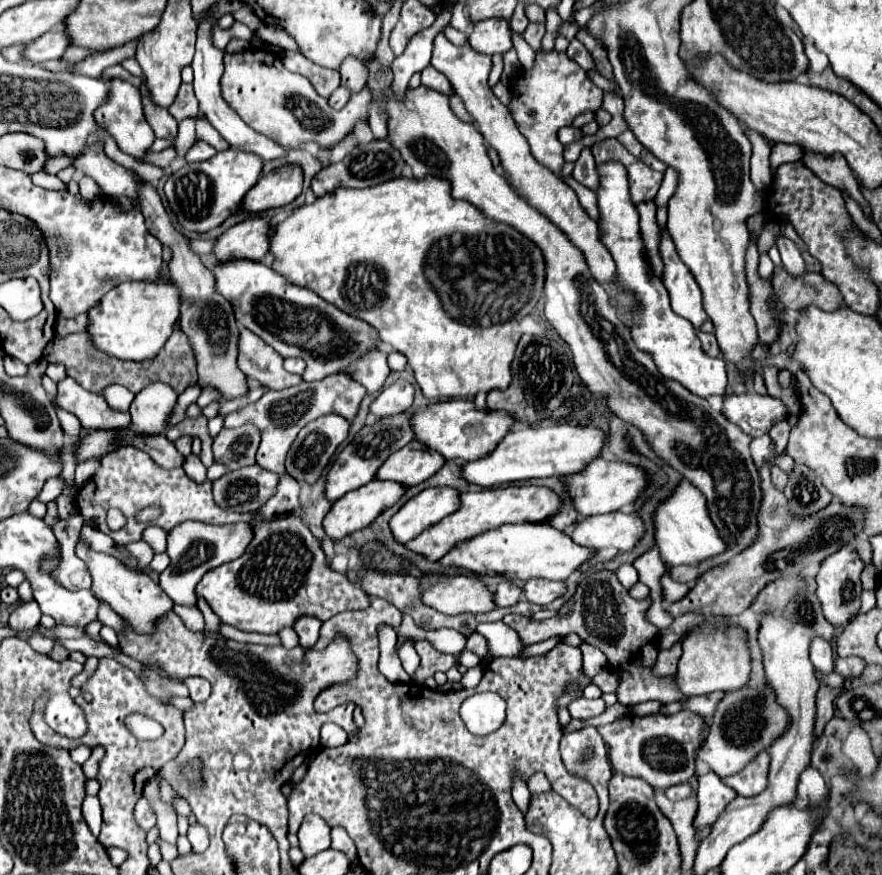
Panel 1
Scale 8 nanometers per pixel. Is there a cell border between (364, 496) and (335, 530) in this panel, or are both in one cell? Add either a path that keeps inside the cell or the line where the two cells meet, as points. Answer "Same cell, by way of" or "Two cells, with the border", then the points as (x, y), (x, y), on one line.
Same cell, by way of (334, 529)

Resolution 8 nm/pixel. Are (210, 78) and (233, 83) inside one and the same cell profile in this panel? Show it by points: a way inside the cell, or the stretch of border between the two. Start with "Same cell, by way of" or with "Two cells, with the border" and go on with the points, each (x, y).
Two cells, with the border (225, 52), (223, 74), (220, 78), (222, 98), (252, 130), (271, 138), (282, 147)

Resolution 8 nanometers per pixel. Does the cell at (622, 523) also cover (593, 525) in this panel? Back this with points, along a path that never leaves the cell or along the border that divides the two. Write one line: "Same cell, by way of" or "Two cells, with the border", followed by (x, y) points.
Same cell, by way of (608, 531)

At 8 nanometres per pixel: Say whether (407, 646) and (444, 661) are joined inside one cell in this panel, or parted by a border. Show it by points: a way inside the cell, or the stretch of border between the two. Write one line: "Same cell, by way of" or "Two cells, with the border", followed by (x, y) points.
Two cells, with the border (412, 677), (416, 673), (416, 670), (419, 668), (419, 656), (416, 652), (414, 643)

